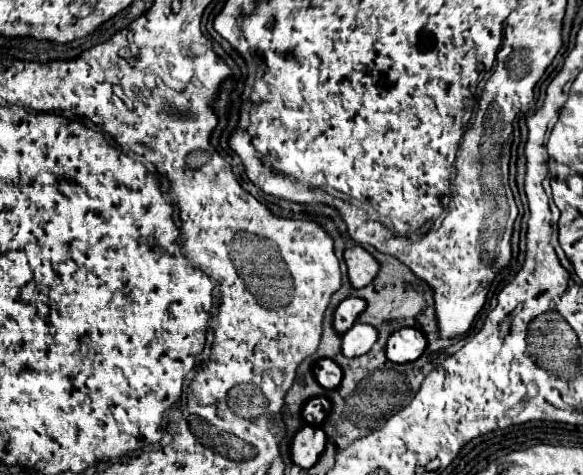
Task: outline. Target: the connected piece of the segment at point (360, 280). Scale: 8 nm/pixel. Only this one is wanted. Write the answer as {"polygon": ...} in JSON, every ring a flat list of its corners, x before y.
{"polygon":[[359,245,347,247,343,253,345,265,347,265,347,275,349,275,349,285,351,289,361,289,369,285,379,269,377,261]]}

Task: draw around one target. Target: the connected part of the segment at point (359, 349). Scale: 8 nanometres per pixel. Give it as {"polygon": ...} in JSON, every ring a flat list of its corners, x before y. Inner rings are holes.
{"polygon":[[355,323,347,333,341,335,341,353,345,357,361,357,363,353,369,353,375,341,377,341,375,327]]}

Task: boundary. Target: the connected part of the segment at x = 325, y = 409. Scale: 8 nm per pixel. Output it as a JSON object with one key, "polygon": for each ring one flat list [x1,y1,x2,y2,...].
{"polygon":[[315,397,309,403,305,403,301,415,309,425,321,425,325,415,329,413,329,409,331,409,331,405,329,405,329,401,325,397]]}

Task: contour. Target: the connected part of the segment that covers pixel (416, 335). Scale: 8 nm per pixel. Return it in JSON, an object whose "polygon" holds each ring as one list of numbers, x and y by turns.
{"polygon":[[405,327,395,331,387,341,387,359,393,363,415,361,425,351,425,337,419,329]]}

